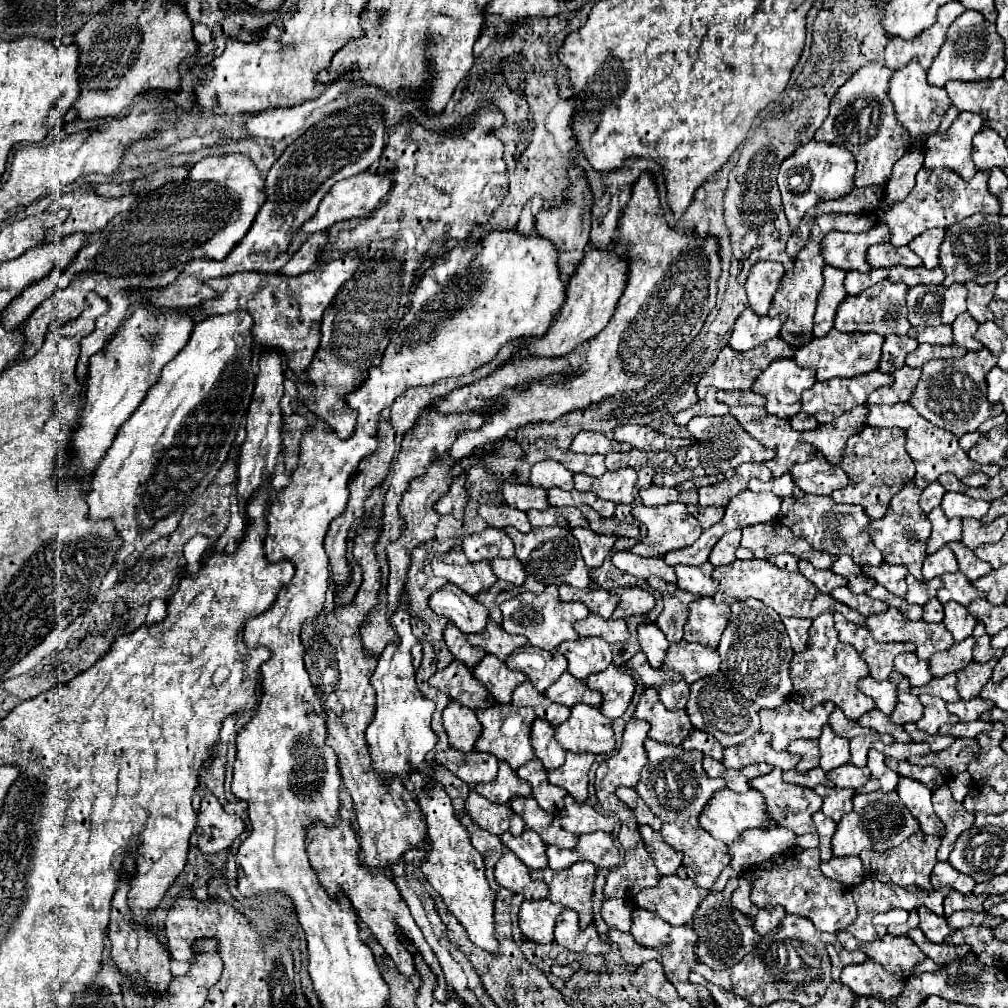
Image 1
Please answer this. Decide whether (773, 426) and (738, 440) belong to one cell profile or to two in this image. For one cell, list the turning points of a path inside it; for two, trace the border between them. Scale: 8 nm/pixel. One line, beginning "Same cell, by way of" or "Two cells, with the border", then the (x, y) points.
Two cells, with the border (730, 414), (736, 418), (740, 427), (743, 427), (743, 430), (748, 432), (748, 435), (762, 443), (766, 449), (775, 451), (773, 459), (762, 462)

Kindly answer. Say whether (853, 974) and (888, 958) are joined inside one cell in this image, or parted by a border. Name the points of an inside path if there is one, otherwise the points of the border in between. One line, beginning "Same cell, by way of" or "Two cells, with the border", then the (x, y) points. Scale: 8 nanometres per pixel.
Two cells, with the border (867, 958), (880, 963), (888, 973), (895, 975), (898, 979), (905, 980)

